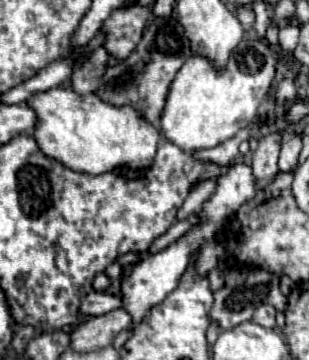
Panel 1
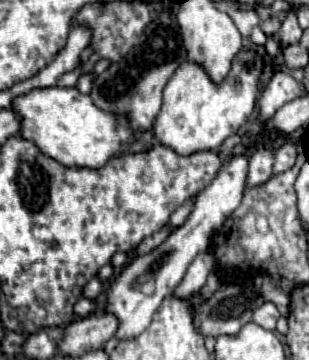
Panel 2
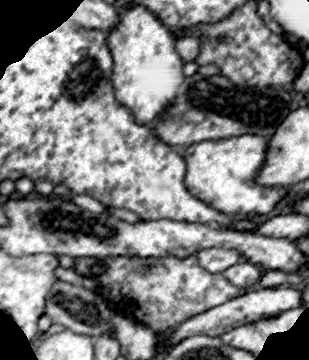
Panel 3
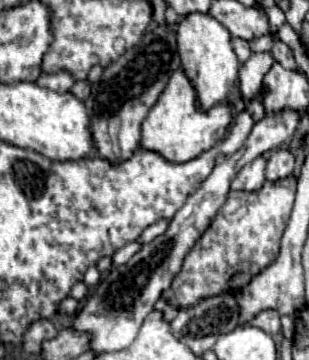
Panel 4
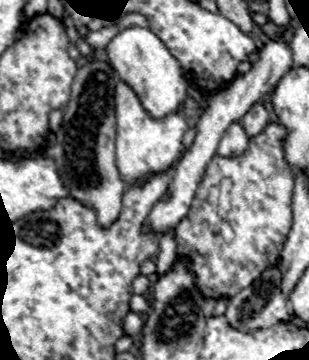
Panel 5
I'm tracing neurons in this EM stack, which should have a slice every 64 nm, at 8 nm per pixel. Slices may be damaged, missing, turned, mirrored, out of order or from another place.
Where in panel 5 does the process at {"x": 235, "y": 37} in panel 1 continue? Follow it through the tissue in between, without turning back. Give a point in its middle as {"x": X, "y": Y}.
{"x": 141, "y": 60}

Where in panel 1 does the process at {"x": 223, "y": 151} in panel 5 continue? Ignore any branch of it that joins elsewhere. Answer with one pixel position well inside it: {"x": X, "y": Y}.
{"x": 265, "y": 163}

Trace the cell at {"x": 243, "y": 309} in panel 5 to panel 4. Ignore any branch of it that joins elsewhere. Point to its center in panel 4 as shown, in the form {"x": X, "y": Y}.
{"x": 200, "y": 328}

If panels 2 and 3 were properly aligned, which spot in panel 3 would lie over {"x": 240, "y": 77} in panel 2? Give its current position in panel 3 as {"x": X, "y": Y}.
{"x": 288, "y": 192}

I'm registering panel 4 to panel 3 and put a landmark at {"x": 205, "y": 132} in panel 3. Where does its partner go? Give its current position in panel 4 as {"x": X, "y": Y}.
{"x": 144, "y": 111}

